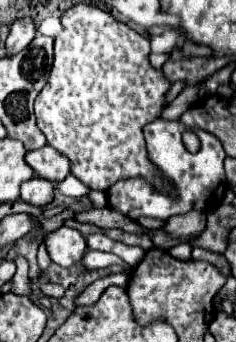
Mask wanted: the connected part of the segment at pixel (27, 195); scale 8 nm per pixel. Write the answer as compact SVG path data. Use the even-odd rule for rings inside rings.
M33 176L33 180L27 180L25 184L21 184L21 200L31 206L41 208L49 204L53 200L53 192L55 192L53 182L39 176Z

